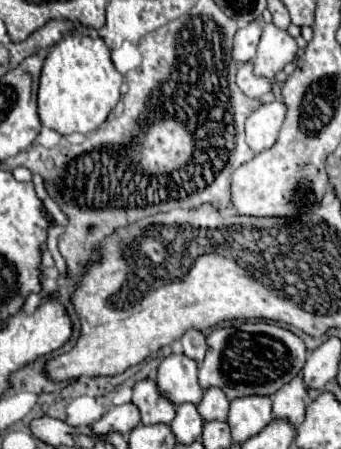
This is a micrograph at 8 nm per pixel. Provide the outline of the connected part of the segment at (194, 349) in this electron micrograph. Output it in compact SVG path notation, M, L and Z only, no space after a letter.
M189 329L183 337L183 349L185 349L185 355L189 359L195 359L199 365L203 363L203 357L205 357L205 351L207 351L207 343L205 343L205 335L197 329Z

